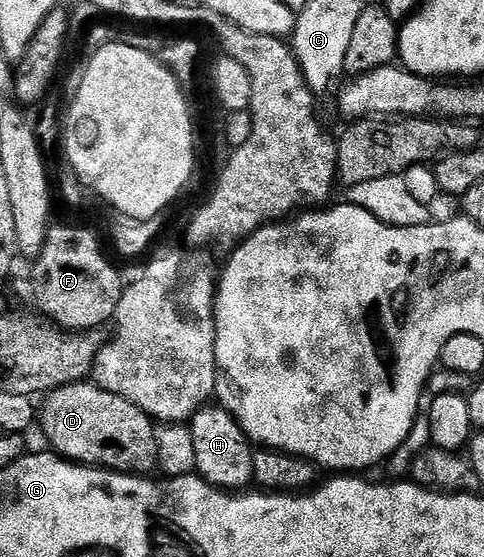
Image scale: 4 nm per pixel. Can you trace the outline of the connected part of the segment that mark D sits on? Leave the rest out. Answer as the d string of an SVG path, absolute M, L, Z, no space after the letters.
M86 380L67 384L44 395L39 406L39 430L45 433L52 453L83 466L115 470L119 474L149 476L157 470L157 426L152 418L135 408L131 400L115 396Z

